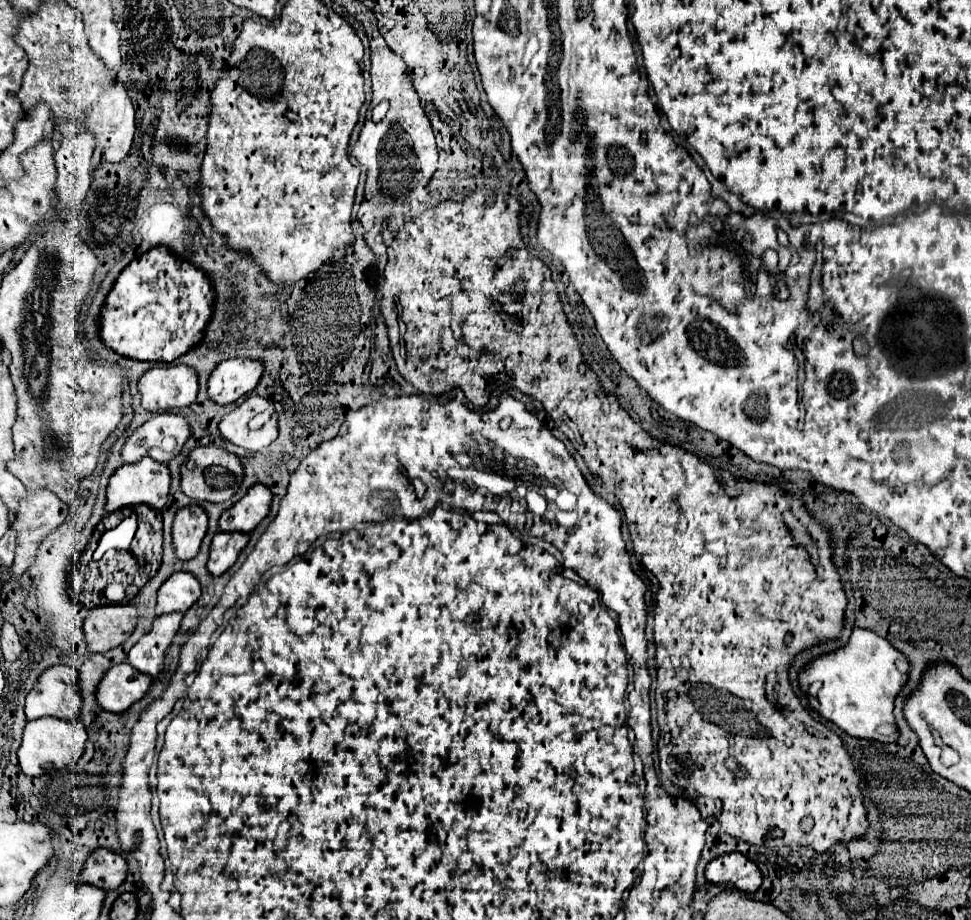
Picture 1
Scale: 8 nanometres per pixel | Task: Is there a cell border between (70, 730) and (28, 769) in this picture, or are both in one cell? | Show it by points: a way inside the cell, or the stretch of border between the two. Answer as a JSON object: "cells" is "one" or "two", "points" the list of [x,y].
{"cells":"one","points":[[54,747]]}

